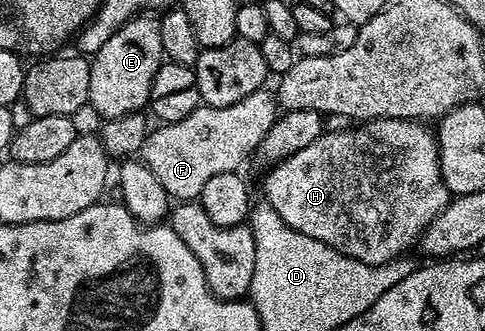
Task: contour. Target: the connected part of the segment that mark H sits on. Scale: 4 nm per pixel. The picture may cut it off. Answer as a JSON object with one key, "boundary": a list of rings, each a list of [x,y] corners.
{"boundary":[[[373,119],[356,127],[355,132],[324,133],[313,145],[305,145],[305,149],[297,149],[288,159],[274,164],[263,179],[262,198],[289,229],[325,241],[325,245],[365,265],[386,268],[387,263],[418,244],[424,229],[445,210],[453,196],[441,173],[439,140],[426,122]]]}

